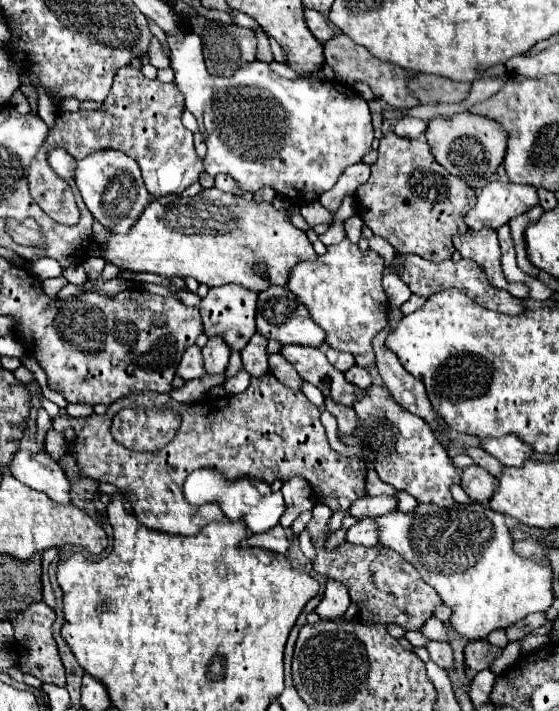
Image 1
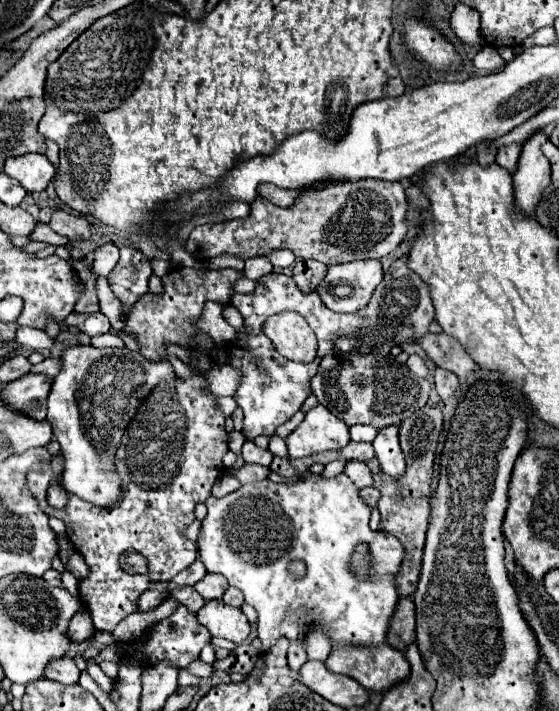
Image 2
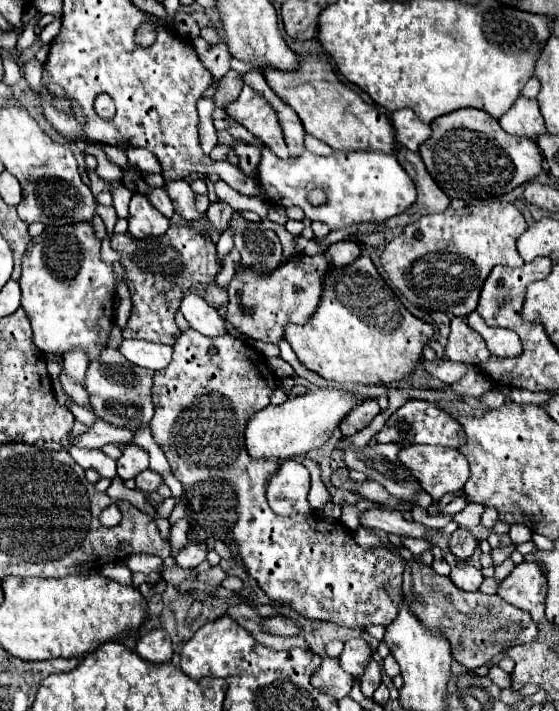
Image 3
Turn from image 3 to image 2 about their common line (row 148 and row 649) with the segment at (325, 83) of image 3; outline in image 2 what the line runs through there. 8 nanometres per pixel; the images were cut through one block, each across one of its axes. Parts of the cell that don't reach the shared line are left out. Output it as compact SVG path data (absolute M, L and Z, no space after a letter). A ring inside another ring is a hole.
M388 644L378 646L376 650L368 650L368 648L334 648L330 658L326 660L326 668L334 674L344 674L350 676L352 680L360 682L366 690L372 692L388 692L392 686L404 682L410 676L410 664L404 658L404 654L400 654L398 650L392 650Z

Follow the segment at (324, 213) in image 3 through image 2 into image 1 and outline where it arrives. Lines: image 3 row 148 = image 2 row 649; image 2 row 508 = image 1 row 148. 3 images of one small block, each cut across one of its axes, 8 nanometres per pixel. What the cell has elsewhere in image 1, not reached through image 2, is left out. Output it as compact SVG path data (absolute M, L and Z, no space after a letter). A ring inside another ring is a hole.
M186 24L180 26L180 36L176 40L166 36L166 44L170 50L170 68L176 74L176 86L186 96L186 108L196 116L208 146L204 170L210 176L228 174L244 192L250 194L262 186L270 186L280 196L286 196L294 206L304 206L318 200L320 194L336 184L348 166L362 162L364 154L370 152L374 134L368 102L356 94L352 86L328 80L322 82L318 78L280 78L268 68L268 64L258 60L244 64L244 68L238 68L230 78L216 78L208 74L204 64L200 36L194 36Z

